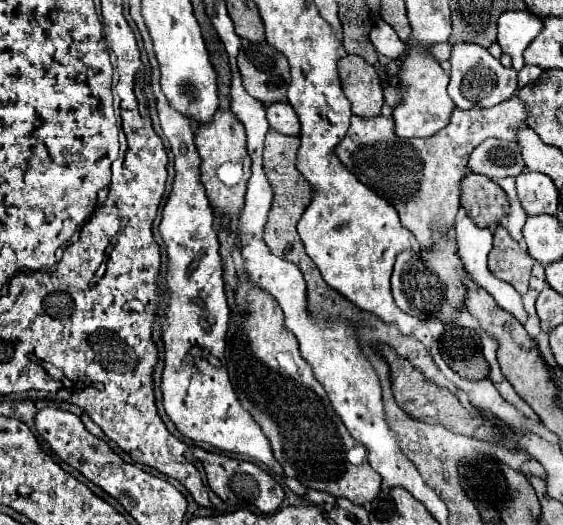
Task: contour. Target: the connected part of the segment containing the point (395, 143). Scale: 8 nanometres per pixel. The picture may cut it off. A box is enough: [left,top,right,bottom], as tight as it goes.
[335,96,527,248]

